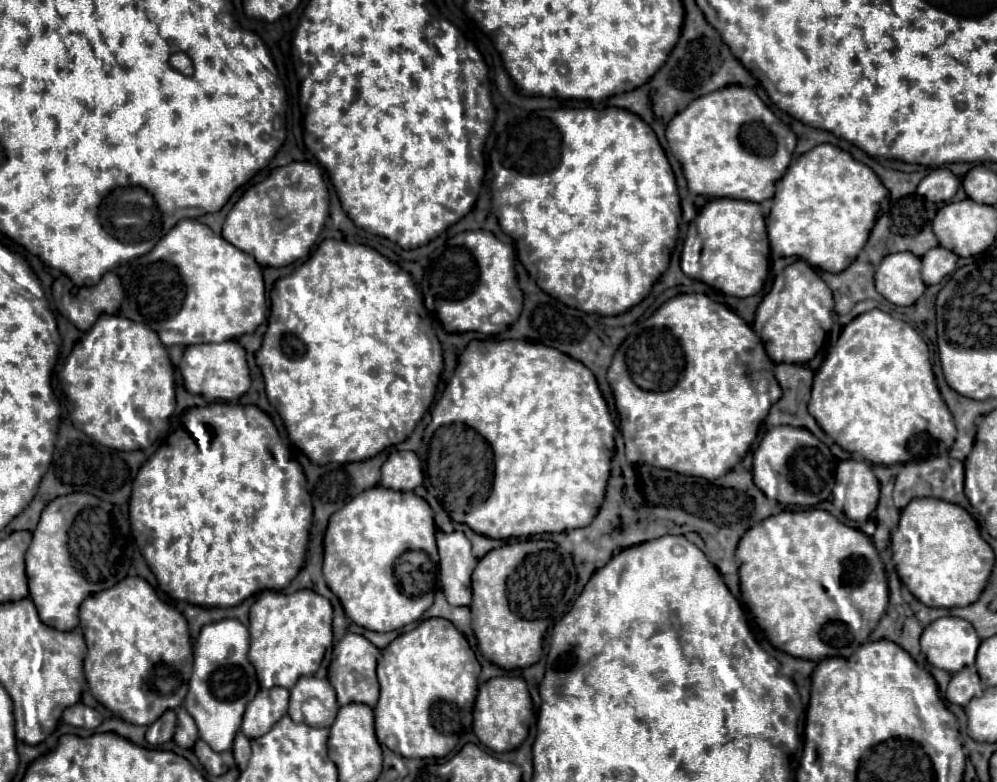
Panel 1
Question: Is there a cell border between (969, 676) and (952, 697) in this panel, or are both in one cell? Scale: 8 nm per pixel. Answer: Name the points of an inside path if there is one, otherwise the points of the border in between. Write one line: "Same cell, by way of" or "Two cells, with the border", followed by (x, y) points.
Same cell, by way of (954, 683)

